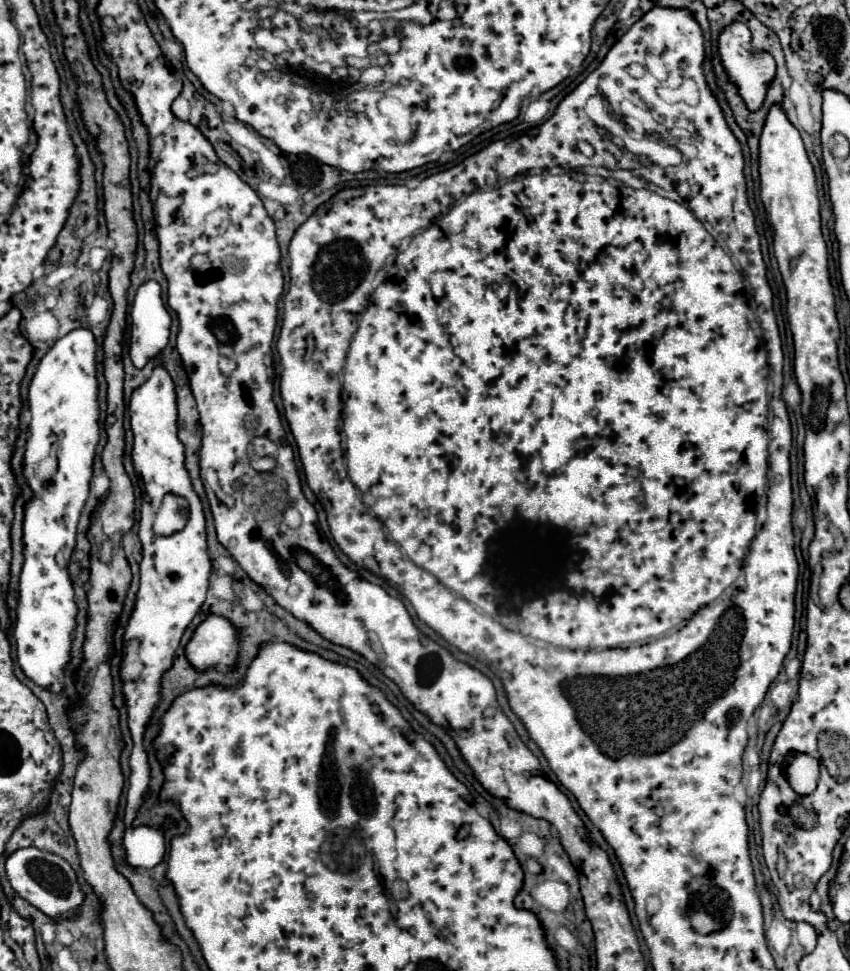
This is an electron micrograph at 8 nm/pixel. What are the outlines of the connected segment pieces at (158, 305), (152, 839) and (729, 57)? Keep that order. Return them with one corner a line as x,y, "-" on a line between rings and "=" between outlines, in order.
154,280
144,282
138,292
136,292
136,298
134,298
134,304
130,309
130,342
128,348
128,354
130,354
130,360
136,368
144,368
144,364
152,358
162,352
162,349
166,347
169,342
170,335
170,314
166,312
166,306
162,302
162,290
161,286
=
126,810
124,823
124,848
126,848
126,860
132,868
154,868
166,852
164,846
164,834
162,830
140,826
132,828
132,818
136,810
=
732,24
728,26
728,30
724,30
718,38
718,44
720,44
720,58
722,65
727,74
730,74
730,78
734,80
734,84
738,86
738,92
742,92
742,98
744,102
748,104
750,110
756,110
760,104
762,104
762,98
764,98
764,90
768,86
768,80
774,76
776,72
776,64
774,64
774,58
766,52
760,52
760,54
752,54
748,50
748,42
751,42
752,34
748,30
748,26
744,24

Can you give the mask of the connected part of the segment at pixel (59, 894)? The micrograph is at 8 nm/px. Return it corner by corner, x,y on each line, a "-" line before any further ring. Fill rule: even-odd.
34,846
18,848
16,852
12,852
6,858
6,876
10,880
10,886
24,900
28,900
30,904
40,908
50,918
74,914
84,900
84,894
80,890
80,884
76,880
74,870
70,868
70,864
56,854
44,852
44,850
34,848

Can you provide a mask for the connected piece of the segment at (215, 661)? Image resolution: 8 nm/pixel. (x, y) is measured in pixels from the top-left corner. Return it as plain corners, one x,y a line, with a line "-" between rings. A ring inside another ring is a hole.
208,616
186,646
188,662
198,670
206,670
208,666
232,666
236,654
236,630
232,630
230,622
220,616

